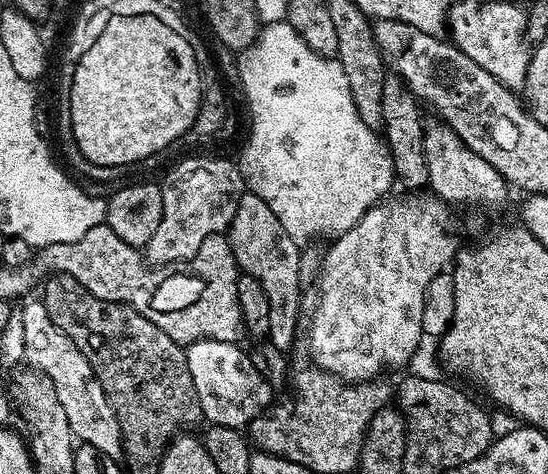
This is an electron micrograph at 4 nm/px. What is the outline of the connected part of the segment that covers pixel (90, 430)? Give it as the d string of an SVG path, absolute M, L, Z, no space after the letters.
M30 298L26 307L20 308L23 317L24 362L34 371L41 371L55 385L55 397L67 413L67 425L71 425L74 440L99 449L107 457L122 458L121 429L119 417L108 400L103 385L97 379L87 357L76 347L67 334L60 331L51 321L44 302Z

